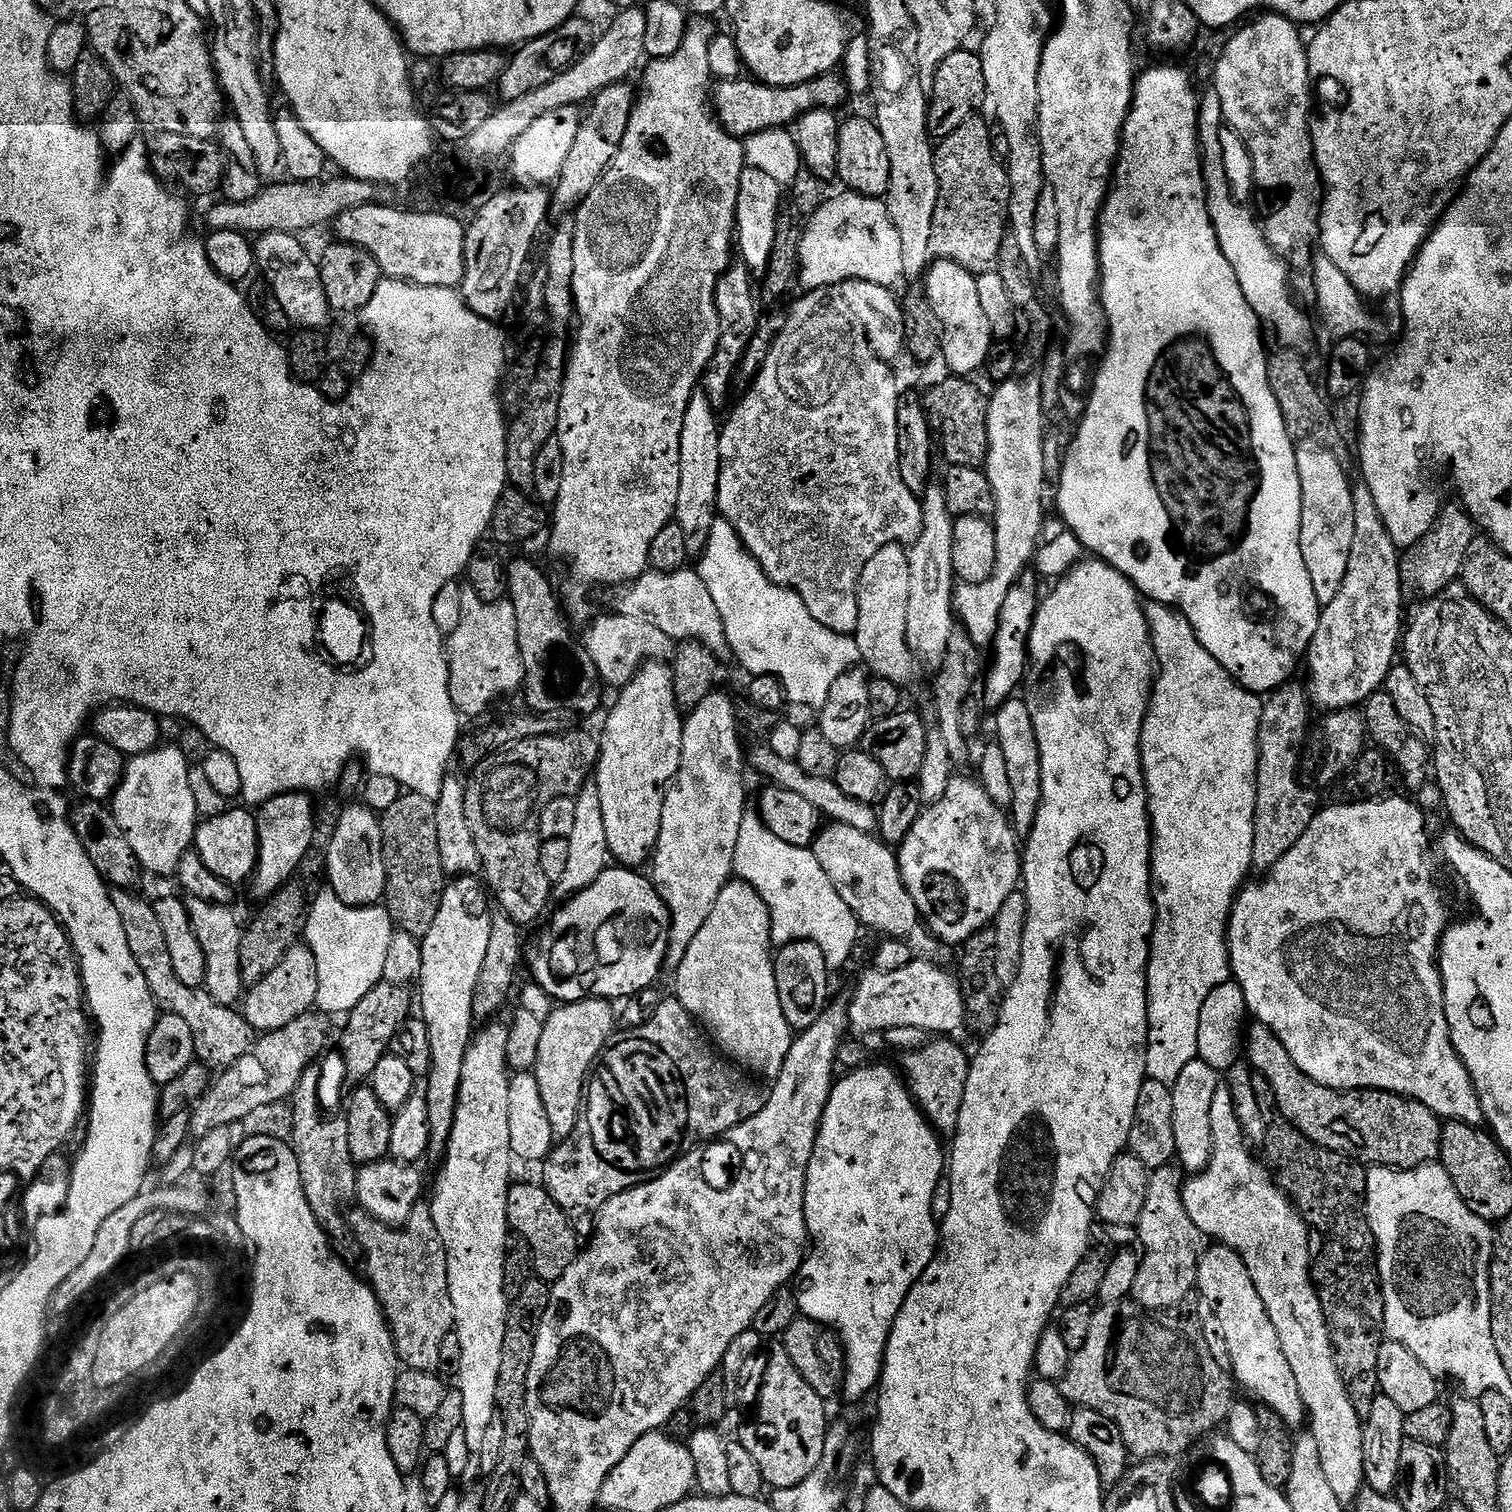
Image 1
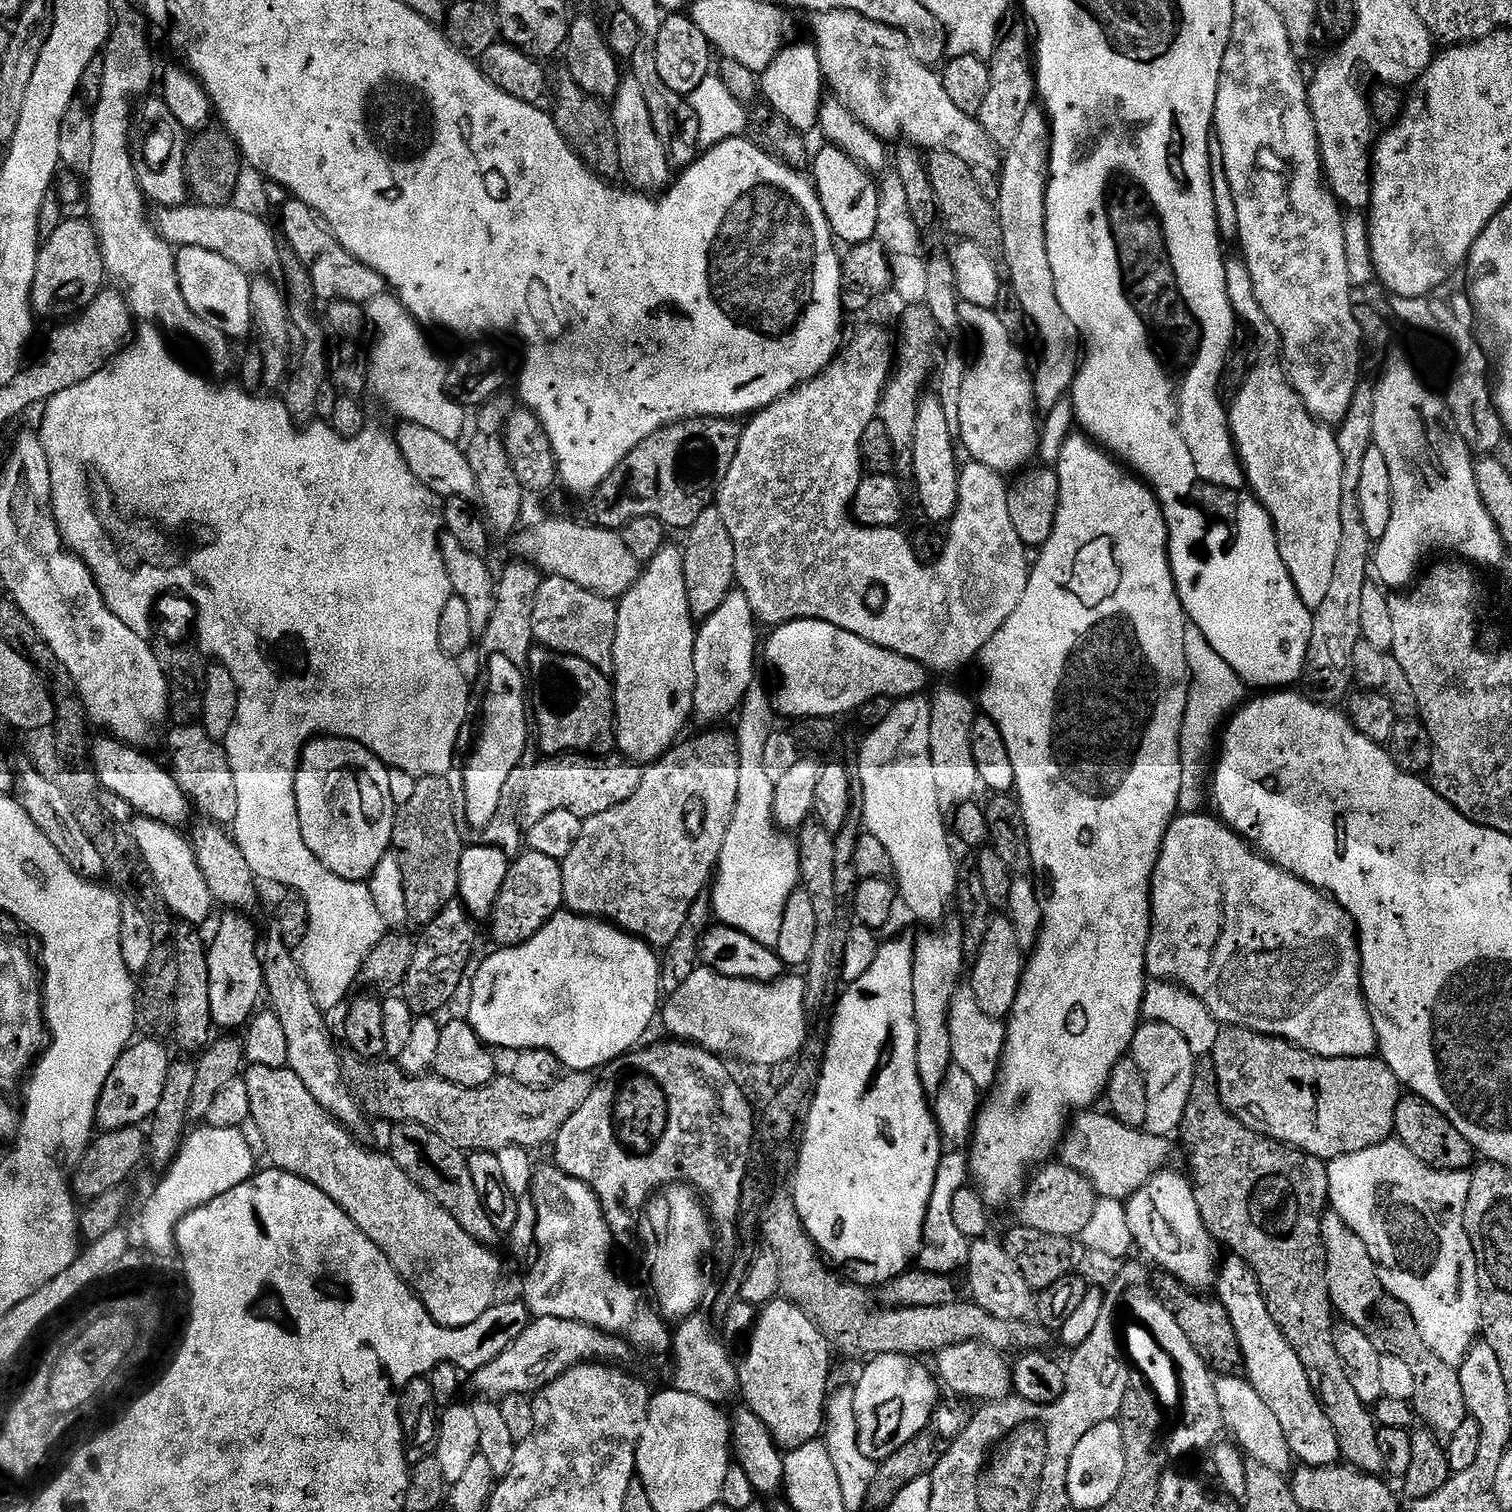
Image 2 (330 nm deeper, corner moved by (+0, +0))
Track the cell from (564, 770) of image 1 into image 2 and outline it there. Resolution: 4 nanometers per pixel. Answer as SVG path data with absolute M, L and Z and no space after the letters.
M561 754L541 759L541 764L533 766L532 773L528 776L528 785L524 788L524 801L520 804L521 829L527 830L530 826L534 826L534 822L546 818L546 814L554 814L554 810L566 810L569 816L587 818L594 814L602 814L602 810L610 810L610 806L626 802L626 798L630 798L630 794L638 790L644 768L627 758L604 759L608 758L597 758L592 754Z

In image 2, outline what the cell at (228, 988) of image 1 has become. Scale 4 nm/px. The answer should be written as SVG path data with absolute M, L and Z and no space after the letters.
M142 815L132 820L130 831L168 911L177 921L185 924L201 926L206 923L214 909L214 901L210 886L206 886L206 878L202 878L202 870L198 870L198 858L192 849L191 839L179 829Z

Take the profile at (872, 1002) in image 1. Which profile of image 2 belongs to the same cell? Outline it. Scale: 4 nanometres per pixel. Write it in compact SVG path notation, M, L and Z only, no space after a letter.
M698 966L694 970L694 974L690 974L690 979L680 987L679 990L674 990L663 1001L662 1004L662 1020L664 1016L664 1028L669 1032L669 1037L675 1038L680 1042L687 1042L689 1044L697 1044L699 1048L704 1048L707 1052L715 1052L717 1054L725 1054L724 1052L733 1052L736 1056L741 1056L744 1060L749 1060L752 1064L761 1064L764 1070L769 1070L776 1063L786 1062L787 1060L795 1061L803 1050L804 1044L810 1037L810 1026L808 1028L808 1015L810 1015L810 1009L804 998L804 986L805 981L800 980L796 974L788 974L783 978L776 980L773 984L763 984L762 982L754 982L753 980L743 980L742 978L730 978L729 976L723 976L718 974L712 968L706 968Z

